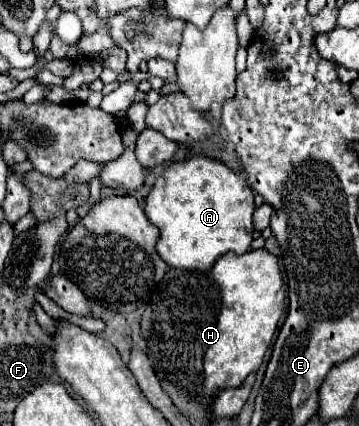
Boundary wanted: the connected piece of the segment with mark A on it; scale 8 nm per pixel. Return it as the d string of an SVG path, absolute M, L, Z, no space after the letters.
M191 157L187 161L171 163L163 171L163 175L157 177L145 203L145 215L161 231L157 253L169 267L187 269L187 271L209 271L215 259L219 259L229 251L239 255L245 253L253 241L253 223L251 223L255 211L253 197L255 193L247 185L247 181L221 161L215 161L211 157Z

